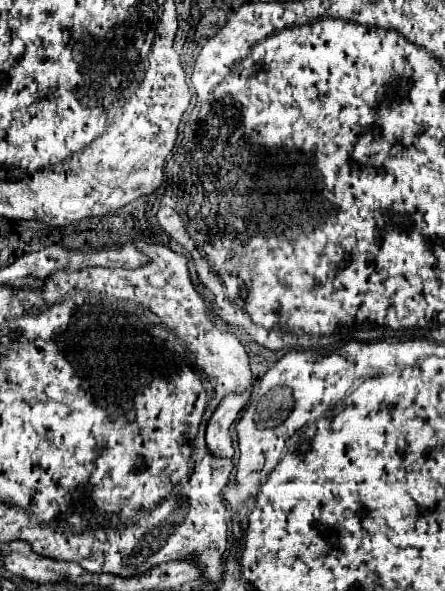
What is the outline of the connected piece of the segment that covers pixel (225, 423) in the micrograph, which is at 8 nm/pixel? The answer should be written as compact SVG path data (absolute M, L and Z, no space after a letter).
M231 393L221 401L217 411L209 419L207 439L205 441L207 441L207 447L209 447L209 451L213 455L217 455L217 457L233 457L229 427L233 425L233 421L237 419L237 415L241 413L241 409L247 405L249 399L251 399L251 393L241 393L241 395Z

